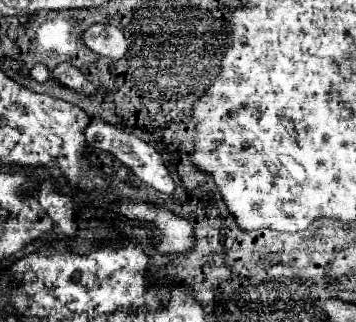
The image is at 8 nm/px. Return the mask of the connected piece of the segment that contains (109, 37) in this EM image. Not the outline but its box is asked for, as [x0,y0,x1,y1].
[83,25,127,59]

